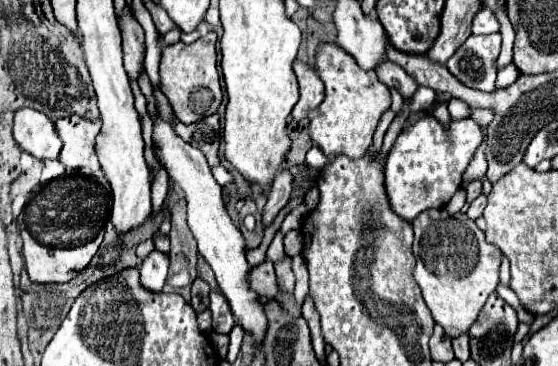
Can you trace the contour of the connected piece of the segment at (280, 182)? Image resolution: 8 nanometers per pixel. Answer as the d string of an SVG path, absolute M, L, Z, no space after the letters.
M280 170L278 176L274 178L272 190L268 194L268 202L264 206L264 214L262 214L262 224L268 226L274 216L288 204L292 194L292 172L290 170Z

